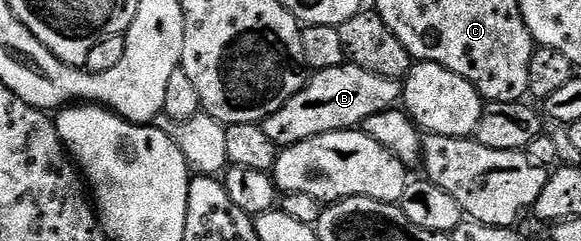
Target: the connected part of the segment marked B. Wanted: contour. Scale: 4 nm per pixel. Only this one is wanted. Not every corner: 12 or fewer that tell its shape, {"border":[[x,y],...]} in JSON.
{"border":[[344,63],[261,123],[279,149],[357,129],[403,85]]}

